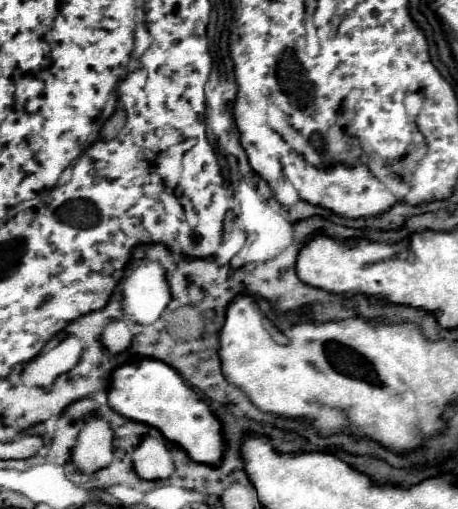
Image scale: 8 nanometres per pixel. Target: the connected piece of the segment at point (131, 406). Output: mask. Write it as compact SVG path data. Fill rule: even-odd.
M137 357L115 367L107 399L109 405L127 419L157 427L169 441L181 445L193 461L219 465L225 449L219 421L211 415L207 403L201 401L201 397L189 389L181 375L167 363L151 357Z

